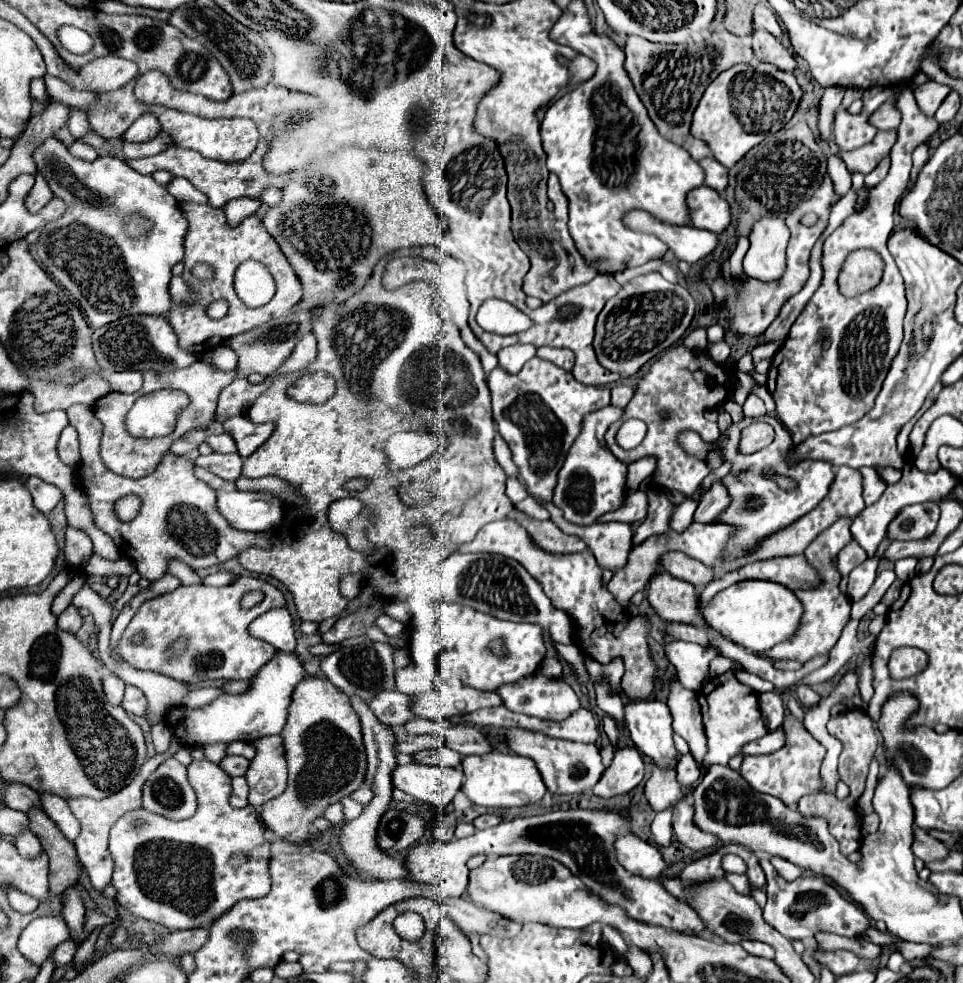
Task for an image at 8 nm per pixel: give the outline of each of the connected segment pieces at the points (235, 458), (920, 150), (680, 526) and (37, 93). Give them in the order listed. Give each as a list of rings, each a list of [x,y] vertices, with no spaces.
[[[211,452],[209,456],[197,456],[195,460],[195,466],[201,466],[217,476],[221,476],[223,480],[237,480],[241,476],[241,466],[243,466],[243,460],[239,454],[217,454],[217,452]]]
[[[919,144],[913,152],[913,168],[911,168],[911,180],[915,180],[921,172],[921,168],[925,166],[925,162],[929,160],[929,146],[927,144]]]
[[[687,498],[685,502],[677,504],[675,508],[675,514],[673,514],[673,520],[671,520],[671,528],[673,530],[679,530],[683,532],[685,528],[689,528],[693,524],[693,514],[695,514],[695,508],[697,508],[697,502]]]
[[[37,78],[37,80],[31,82],[31,96],[33,96],[35,100],[41,100],[41,102],[49,102],[49,100],[51,100],[49,94],[47,94],[47,88],[45,88],[43,78]]]

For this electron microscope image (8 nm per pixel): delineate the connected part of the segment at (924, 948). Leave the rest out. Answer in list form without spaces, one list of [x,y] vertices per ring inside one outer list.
[[[899,942],[897,950],[903,952],[905,960],[913,960],[913,958],[923,958],[923,956],[931,956],[931,952],[935,950],[935,946],[927,946],[927,944],[911,944],[911,942]]]

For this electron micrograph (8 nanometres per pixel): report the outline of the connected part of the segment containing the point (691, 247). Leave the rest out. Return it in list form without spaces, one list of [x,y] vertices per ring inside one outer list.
[[[639,210],[629,212],[625,216],[625,220],[627,220],[629,228],[659,236],[671,248],[671,252],[675,254],[677,260],[685,260],[679,261],[677,268],[686,276],[689,274],[690,264],[707,258],[719,246],[717,234],[699,230],[695,226],[659,224],[659,220],[651,220],[651,216],[647,216],[647,212],[639,212]]]

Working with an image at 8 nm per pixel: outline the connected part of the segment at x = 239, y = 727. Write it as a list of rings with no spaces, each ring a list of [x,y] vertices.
[[[279,652],[271,662],[267,662],[259,674],[251,680],[251,688],[245,692],[245,694],[239,694],[239,696],[231,696],[231,694],[223,694],[219,696],[217,700],[213,700],[211,704],[207,706],[199,706],[199,708],[183,708],[183,714],[181,718],[175,722],[175,716],[173,720],[167,718],[167,726],[171,728],[173,736],[179,736],[175,734],[175,724],[179,724],[185,734],[179,736],[181,740],[185,740],[189,746],[207,746],[207,744],[217,744],[217,742],[235,742],[235,740],[243,740],[243,742],[253,742],[257,740],[259,736],[269,736],[269,734],[279,734],[283,728],[285,728],[285,722],[287,722],[287,708],[291,704],[291,694],[295,690],[295,686],[305,678],[305,670],[299,662],[299,658],[295,654],[287,654],[287,652]]]

